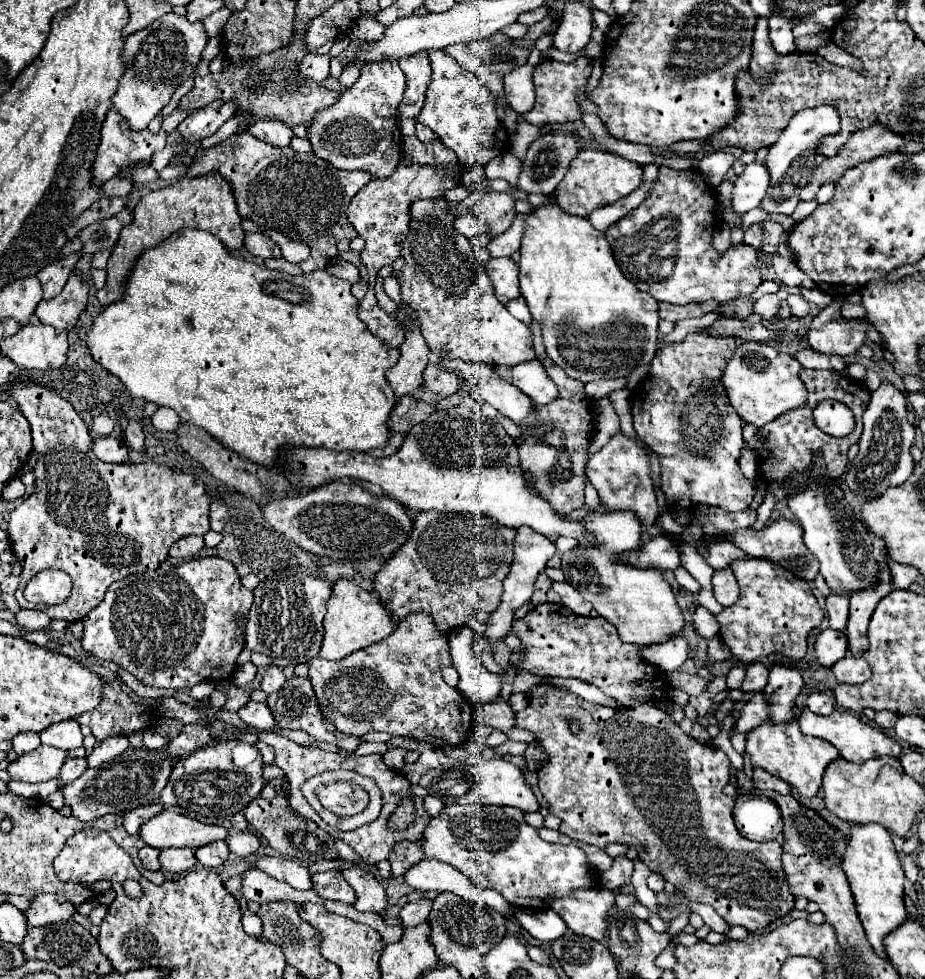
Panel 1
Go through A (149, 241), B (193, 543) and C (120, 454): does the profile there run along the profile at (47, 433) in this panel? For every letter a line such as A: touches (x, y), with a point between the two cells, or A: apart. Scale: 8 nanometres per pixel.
A: apart
B: touches (182, 537)
C: touches (101, 459)

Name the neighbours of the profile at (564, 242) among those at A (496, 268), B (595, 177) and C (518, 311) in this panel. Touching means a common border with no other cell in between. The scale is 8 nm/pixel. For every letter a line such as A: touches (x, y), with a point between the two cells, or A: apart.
A: touches (518, 280)
B: touches (566, 211)
C: touches (527, 307)

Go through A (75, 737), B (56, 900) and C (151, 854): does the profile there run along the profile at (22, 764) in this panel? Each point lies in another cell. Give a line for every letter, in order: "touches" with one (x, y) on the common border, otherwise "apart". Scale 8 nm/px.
A: touches (54, 747)
B: apart
C: apart

